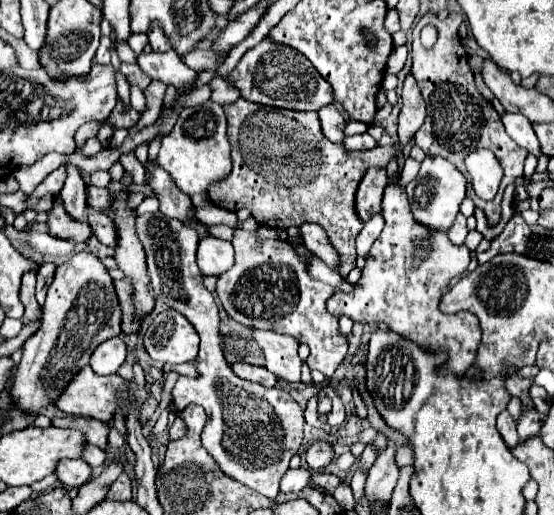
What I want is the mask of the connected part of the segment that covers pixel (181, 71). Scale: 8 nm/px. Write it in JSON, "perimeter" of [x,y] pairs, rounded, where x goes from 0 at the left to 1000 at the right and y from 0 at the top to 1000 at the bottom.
{"perimeter":[[[307,93],[296,105],[285,105],[285,101],[260,105],[260,101],[253,101],[245,117],[249,117],[249,128],[274,155],[289,155],[289,159],[310,163],[318,171],[329,171],[354,151],[354,136],[339,136],[339,128],[325,117],[325,109],[318,105],[314,93]]]}

